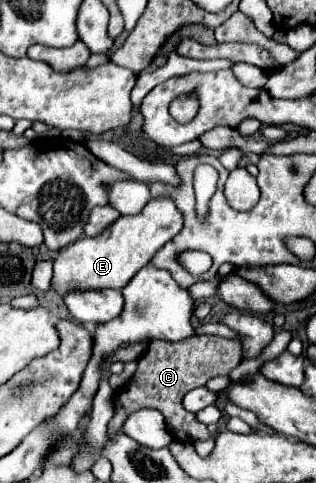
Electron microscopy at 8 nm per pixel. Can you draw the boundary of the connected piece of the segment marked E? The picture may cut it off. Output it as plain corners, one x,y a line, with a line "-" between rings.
155,197
143,207
139,215
119,217
97,237
81,237
69,247
61,249
55,259
53,287
59,295
73,289
123,289
131,277
145,267
153,253
161,249
169,239
173,239
183,227
183,217
169,197

